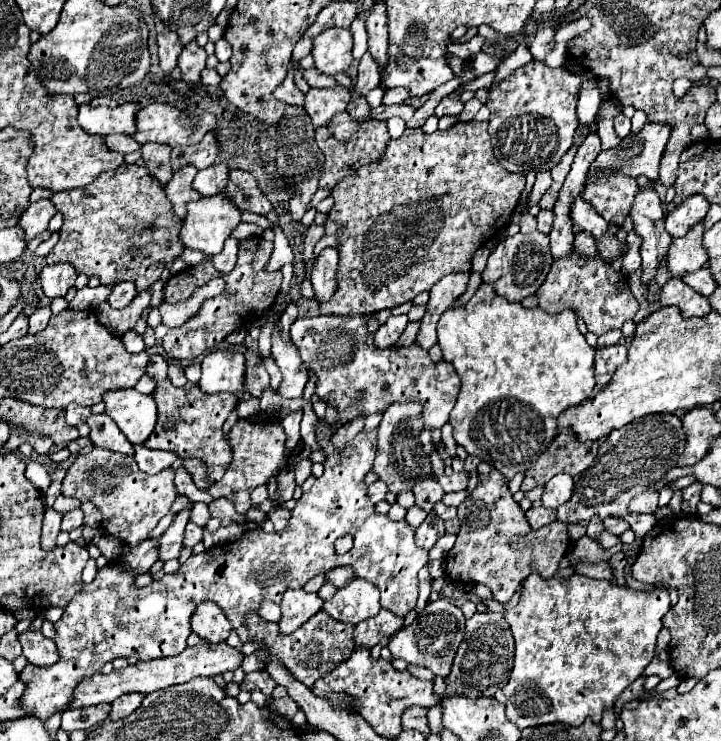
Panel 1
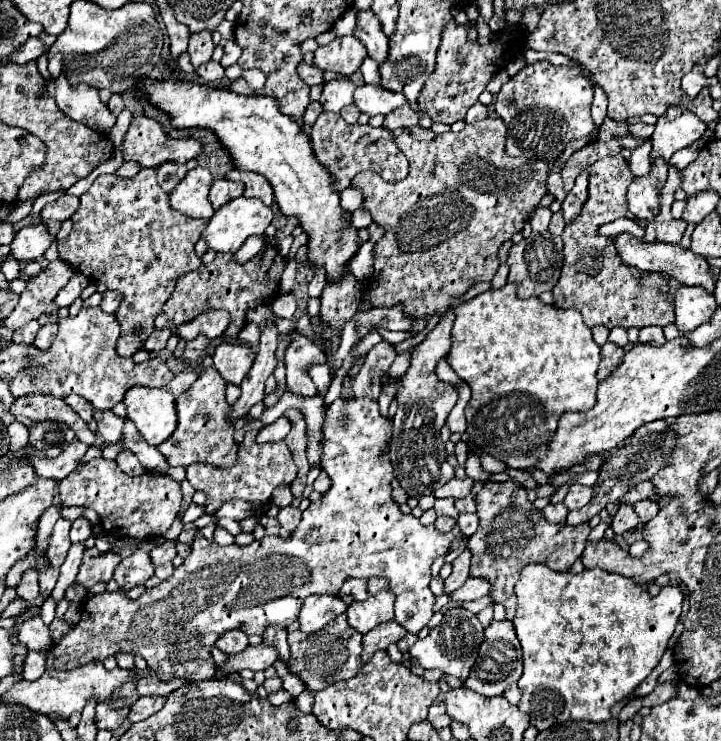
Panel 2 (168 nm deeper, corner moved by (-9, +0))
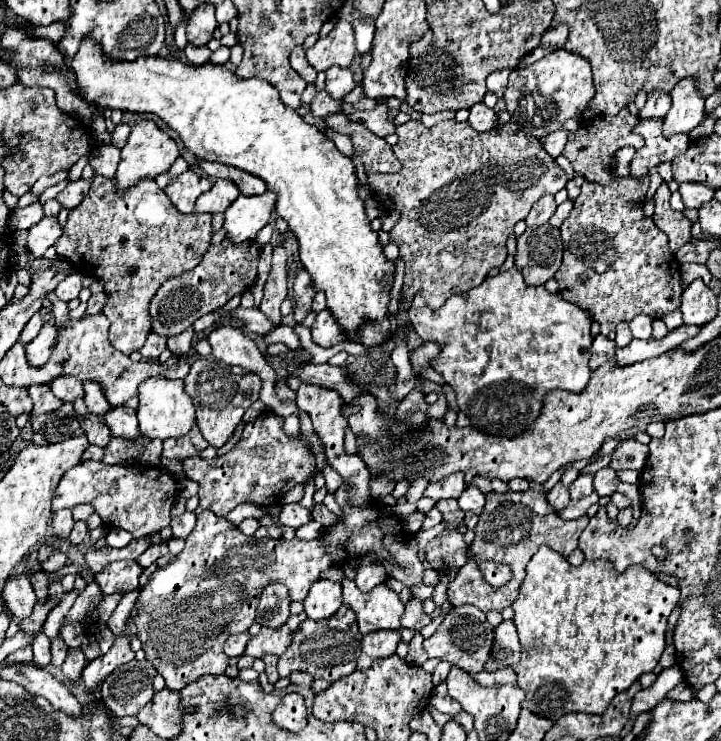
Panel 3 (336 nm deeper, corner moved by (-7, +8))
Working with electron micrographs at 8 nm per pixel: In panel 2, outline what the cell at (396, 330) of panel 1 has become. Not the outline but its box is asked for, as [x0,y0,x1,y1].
[352,341,396,399]

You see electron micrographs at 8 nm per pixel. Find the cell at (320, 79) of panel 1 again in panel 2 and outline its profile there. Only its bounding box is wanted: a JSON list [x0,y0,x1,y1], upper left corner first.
[298,63,324,85]

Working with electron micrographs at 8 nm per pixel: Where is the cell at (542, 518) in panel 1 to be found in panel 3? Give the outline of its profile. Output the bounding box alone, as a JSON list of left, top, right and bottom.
[546,485,570,511]

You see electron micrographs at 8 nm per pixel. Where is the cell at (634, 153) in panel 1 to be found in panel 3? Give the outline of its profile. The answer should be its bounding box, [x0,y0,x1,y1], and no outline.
[664,79,704,137]

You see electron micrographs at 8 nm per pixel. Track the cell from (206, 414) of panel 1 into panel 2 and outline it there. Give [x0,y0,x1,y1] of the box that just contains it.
[158,367,238,467]

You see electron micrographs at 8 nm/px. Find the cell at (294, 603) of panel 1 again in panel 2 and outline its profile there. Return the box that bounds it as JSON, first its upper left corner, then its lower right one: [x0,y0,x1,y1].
[300,595,346,633]

